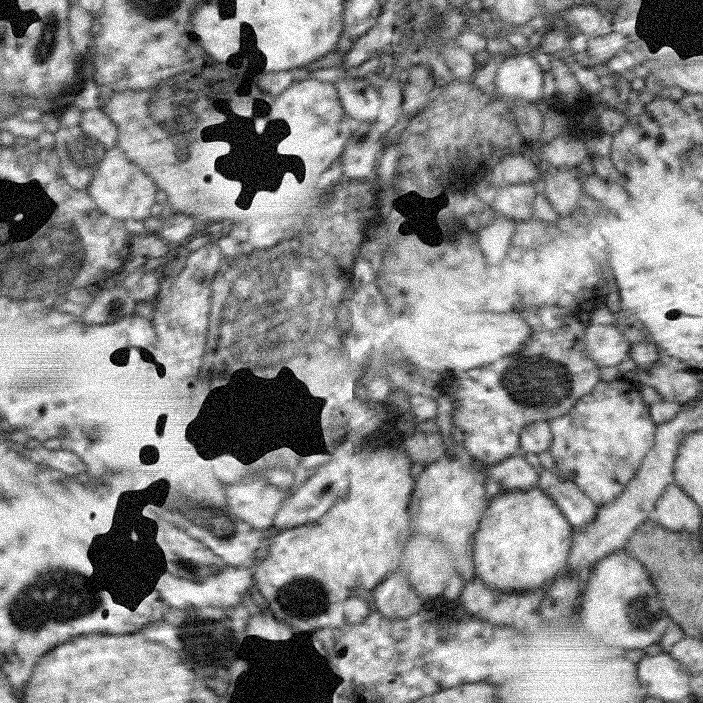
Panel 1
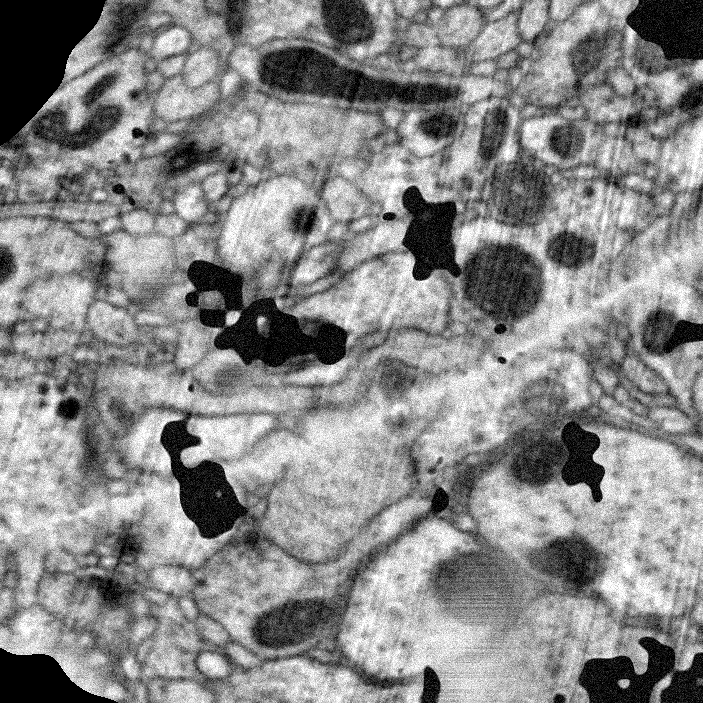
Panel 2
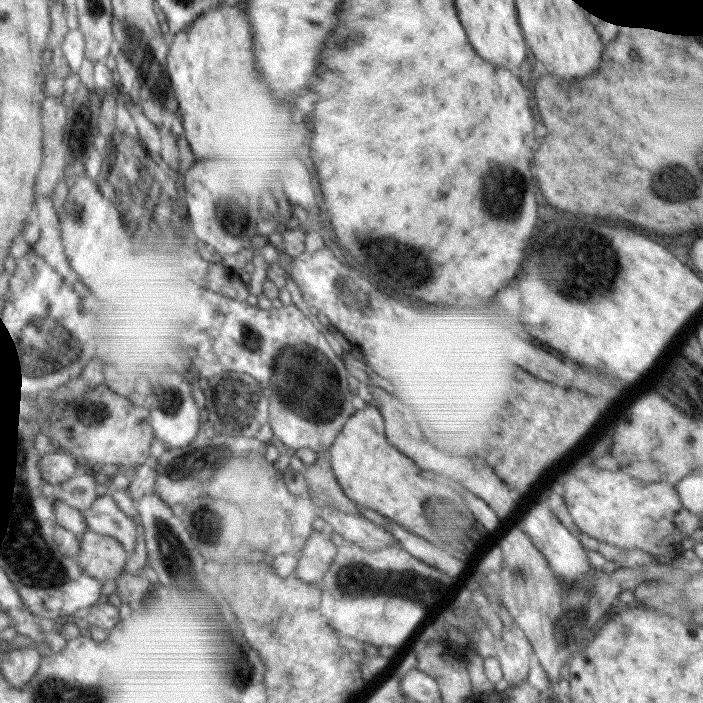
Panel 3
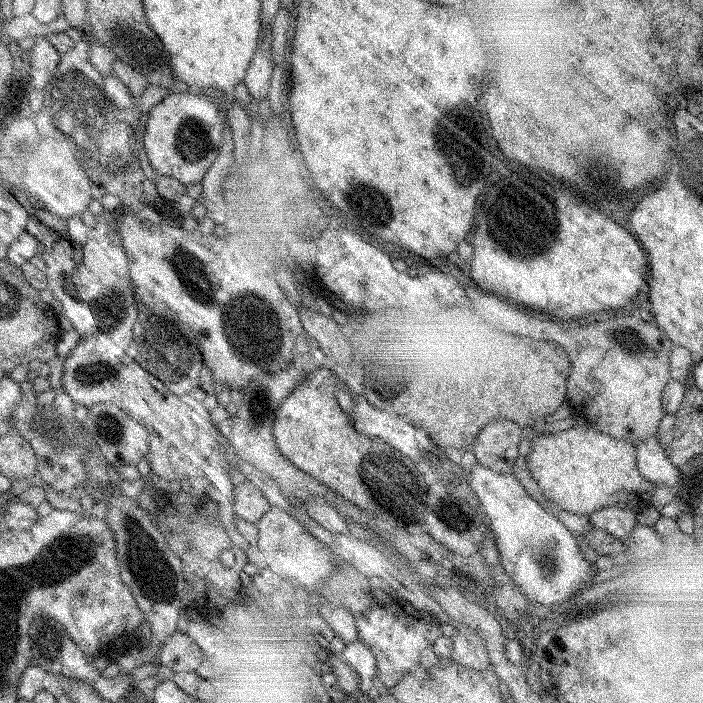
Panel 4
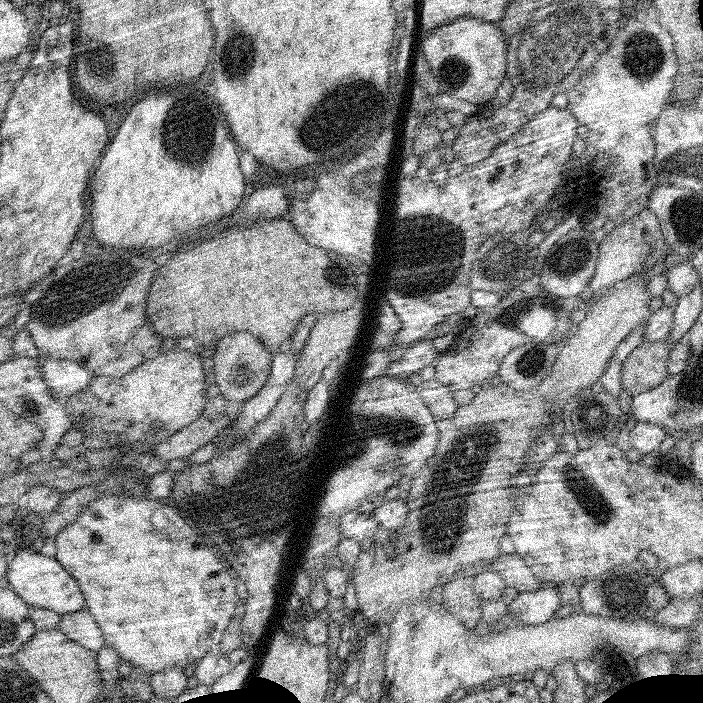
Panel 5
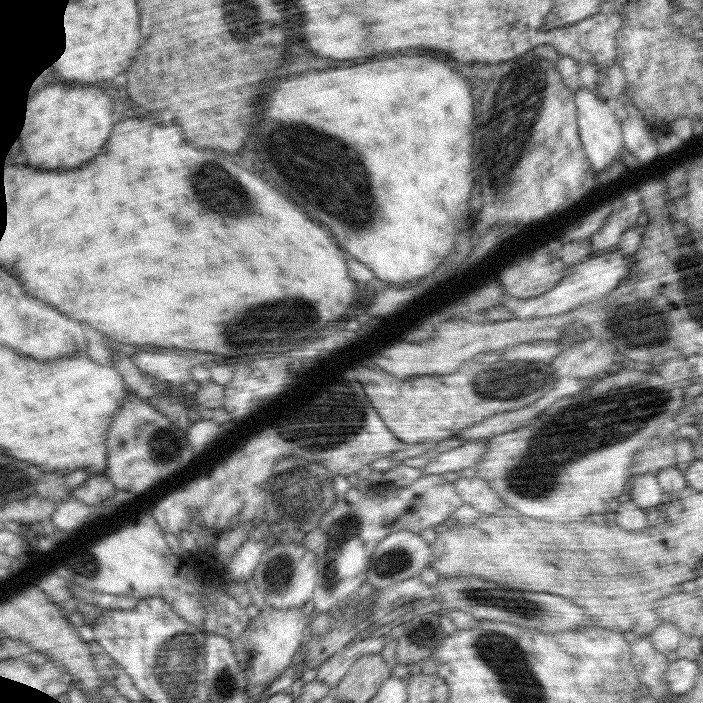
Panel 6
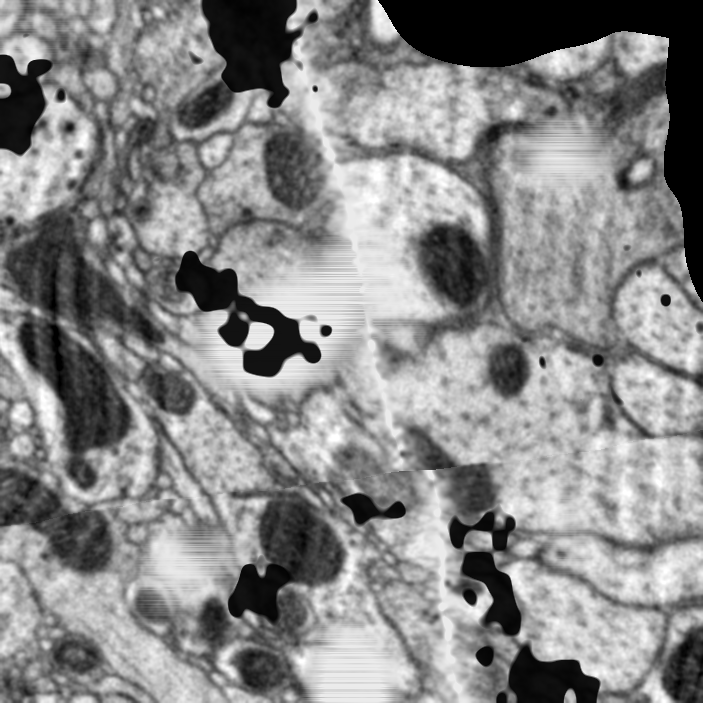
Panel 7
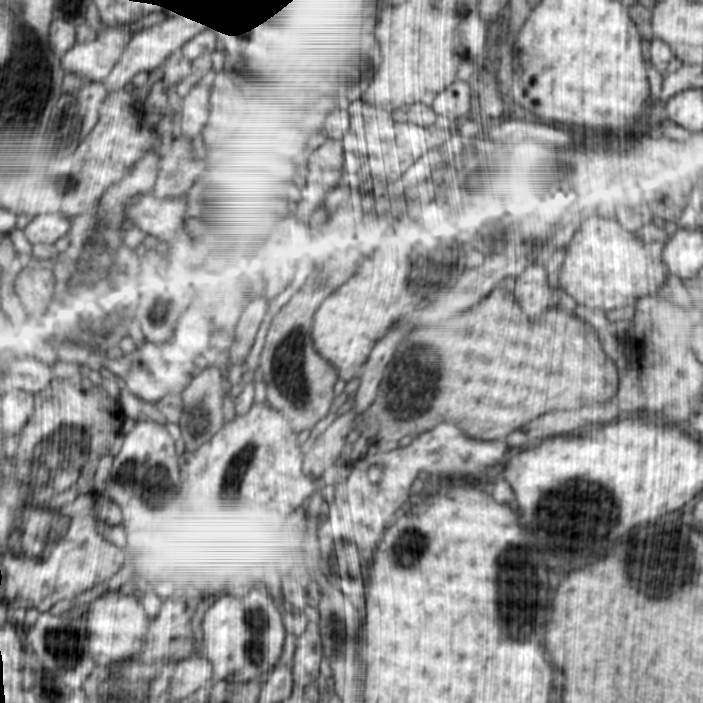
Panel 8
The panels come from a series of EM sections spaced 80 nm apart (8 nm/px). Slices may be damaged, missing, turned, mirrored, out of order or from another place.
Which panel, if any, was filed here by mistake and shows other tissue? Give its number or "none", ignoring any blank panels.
1

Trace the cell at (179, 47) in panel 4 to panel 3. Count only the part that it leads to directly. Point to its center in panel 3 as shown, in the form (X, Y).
(220, 101)

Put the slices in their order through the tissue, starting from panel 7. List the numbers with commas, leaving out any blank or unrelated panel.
7, 5, 6, 3, 2, 4, 8

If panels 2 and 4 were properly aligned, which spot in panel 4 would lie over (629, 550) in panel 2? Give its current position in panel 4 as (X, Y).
(417, 84)

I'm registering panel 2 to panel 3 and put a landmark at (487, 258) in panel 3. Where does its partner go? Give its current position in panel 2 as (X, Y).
(516, 528)

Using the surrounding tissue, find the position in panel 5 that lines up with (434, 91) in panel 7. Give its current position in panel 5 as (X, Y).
(35, 142)

